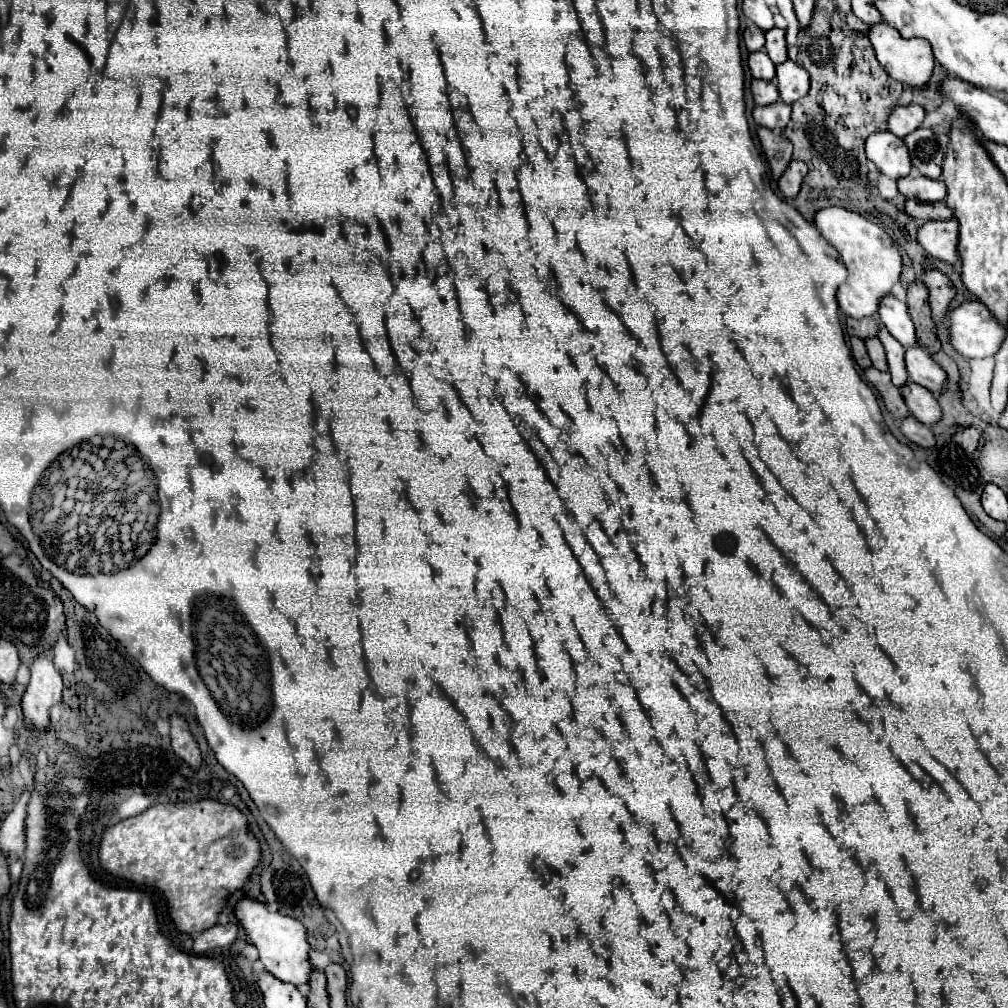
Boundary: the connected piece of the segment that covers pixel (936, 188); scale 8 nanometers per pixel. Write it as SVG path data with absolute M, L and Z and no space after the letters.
M910 173L902 179L898 179L898 191L906 199L918 199L918 201L942 201L946 197L946 185L934 179L926 179L918 173Z

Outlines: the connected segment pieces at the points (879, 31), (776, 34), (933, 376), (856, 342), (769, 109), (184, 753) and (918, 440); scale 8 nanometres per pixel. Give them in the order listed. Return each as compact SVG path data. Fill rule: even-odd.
M876 23L870 25L870 35L868 35L872 49L876 51L876 59L878 63L900 83L906 83L910 87L922 87L928 83L932 69L934 69L934 55L930 49L930 43L926 43L926 39L902 39L898 35L898 31L894 31L894 27L886 25L886 23Z
M770 29L766 31L766 45L764 45L768 57L778 65L788 59L786 55L786 39L784 39L784 29Z
M920 345L906 347L904 363L906 363L906 373L908 373L910 381L930 389L932 393L938 393L942 389L942 385L946 381L946 373L942 371L942 367L938 363L932 361L930 355L926 355L922 351Z
M850 337L850 351L852 351L854 361L856 361L862 369L870 367L870 359L868 359L868 353L866 353L866 347L864 347L864 341L862 341L862 339Z
M776 101L772 105L756 105L752 111L752 117L758 125L768 127L768 129L784 129L786 123L790 121L790 105Z
M172 715L170 719L172 723L172 729L170 729L170 737L172 737L172 749L176 753L178 759L182 759L190 769L198 769L202 759L200 759L200 751L198 751L198 745L196 741L192 739L190 735L190 729L188 729L188 723L184 717L180 715Z
M912 415L906 419L900 419L900 431L916 445L920 447L934 447L934 435L930 431L930 427L926 427L924 423L916 421Z

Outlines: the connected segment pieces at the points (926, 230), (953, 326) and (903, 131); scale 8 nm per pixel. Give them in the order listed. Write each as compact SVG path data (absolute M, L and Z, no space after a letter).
M928 221L918 229L916 235L920 247L934 259L956 263L956 243L958 243L958 223L950 221Z
M964 301L950 311L948 335L952 347L964 357L990 357L998 351L1006 327L1002 327L978 301Z
M898 105L888 117L888 131L896 137L904 137L924 121L924 109L920 105Z

